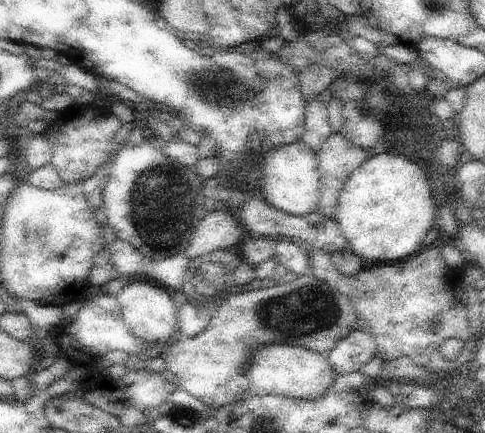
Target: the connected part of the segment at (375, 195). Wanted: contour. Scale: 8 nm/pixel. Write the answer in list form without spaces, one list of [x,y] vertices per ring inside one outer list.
[[[379,150],[377,156],[369,158],[349,176],[339,194],[335,222],[349,250],[361,258],[365,266],[399,262],[419,252],[437,214],[429,176],[419,162],[385,150]]]

